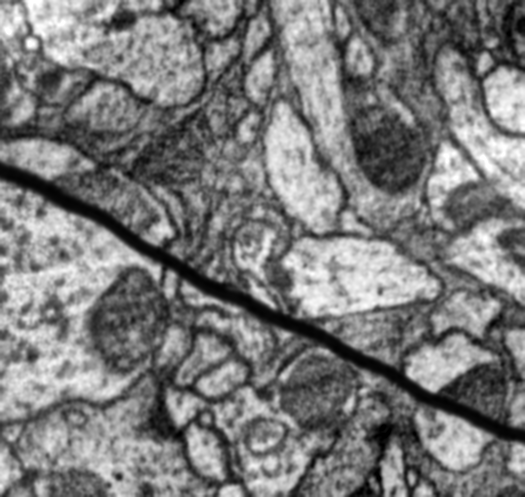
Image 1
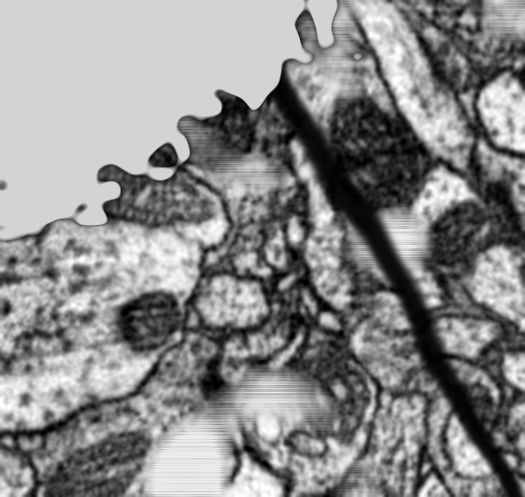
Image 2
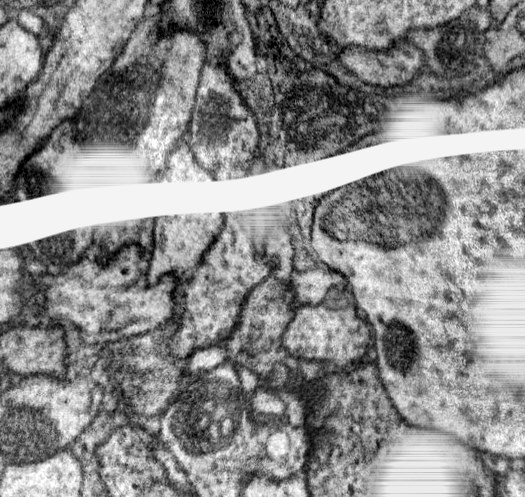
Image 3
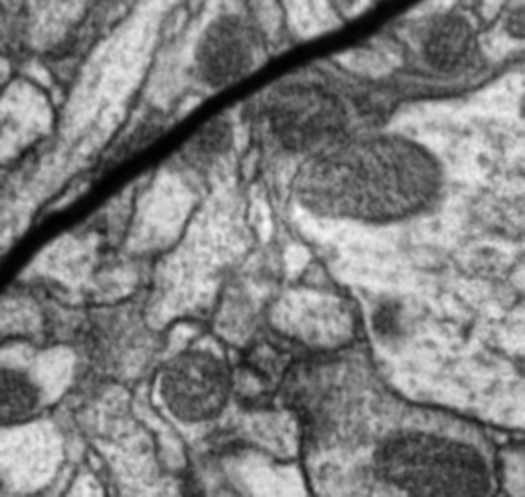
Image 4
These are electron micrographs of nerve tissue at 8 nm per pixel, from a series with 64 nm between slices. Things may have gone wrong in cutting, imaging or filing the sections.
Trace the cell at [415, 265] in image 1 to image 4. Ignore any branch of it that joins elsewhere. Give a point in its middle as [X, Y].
[70, 269]

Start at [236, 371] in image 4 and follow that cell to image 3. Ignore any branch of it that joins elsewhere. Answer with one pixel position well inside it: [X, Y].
[264, 402]

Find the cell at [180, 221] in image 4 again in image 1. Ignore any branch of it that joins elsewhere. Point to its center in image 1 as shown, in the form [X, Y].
[311, 197]

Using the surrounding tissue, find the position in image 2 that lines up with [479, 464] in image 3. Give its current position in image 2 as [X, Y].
[51, 443]

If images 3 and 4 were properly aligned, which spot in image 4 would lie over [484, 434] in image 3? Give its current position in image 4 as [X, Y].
[487, 406]

